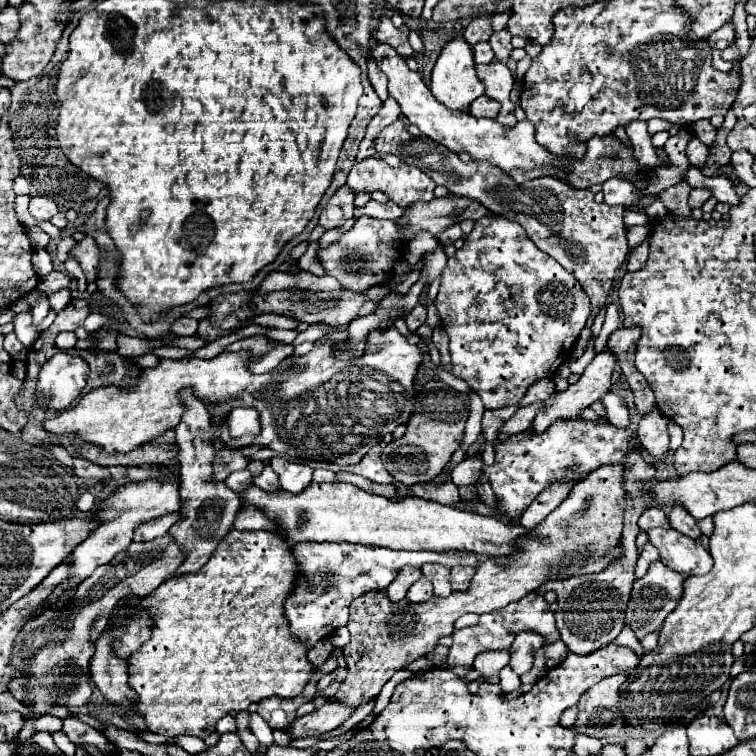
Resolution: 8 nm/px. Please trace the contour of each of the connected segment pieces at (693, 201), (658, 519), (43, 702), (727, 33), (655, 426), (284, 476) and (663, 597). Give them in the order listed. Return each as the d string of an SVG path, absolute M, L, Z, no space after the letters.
M693 189L691 195L689 195L689 207L691 209L701 207L709 197L711 197L711 191L709 189Z
M653 507L653 509L643 511L643 515L639 517L639 529L641 531L647 531L651 527L669 527L667 515L659 507Z
M167 533L147 543L131 543L127 553L123 551L111 563L97 567L97 571L77 587L77 597L65 609L49 609L43 615L31 619L27 631L15 641L13 647L13 665L21 671L29 671L27 699L35 699L35 705L29 707L33 713L45 713L53 705L67 709L81 707L89 703L91 685L89 685L89 661L93 657L93 641L107 627L111 609L117 607L121 599L131 595L145 597L161 583L181 577L177 567L185 561L185 551L173 543L173 537Z
M727 23L727 25L723 25L721 29L717 29L709 39L707 39L707 43L713 47L713 49L725 49L725 47L729 47L731 43L735 41L735 25L731 25L731 23Z
M657 409L647 413L639 421L639 441L643 449L649 453L653 463L665 463L669 451L669 435L667 435L669 419L661 415Z
M273 457L269 461L269 465L279 475L281 487L289 493L295 493L295 495L301 493L313 479L313 469L309 465L303 465L303 463L293 463L293 461L287 461L283 457Z
M655 561L649 565L649 571L643 579L637 579L631 589L631 599L627 603L627 625L633 629L637 639L643 639L647 633L661 629L665 617L677 607L677 599L681 599L683 581L685 575L677 575L675 571L669 571L661 561Z

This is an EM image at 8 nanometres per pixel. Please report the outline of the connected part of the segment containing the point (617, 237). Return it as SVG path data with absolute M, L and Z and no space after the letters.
M401 119L379 133L375 149L377 153L393 153L401 157L401 161L419 167L437 185L447 187L449 193L475 199L491 213L501 215L509 221L517 221L541 251L551 255L561 267L577 277L591 299L591 307L605 306L607 295L613 287L615 271L629 255L623 225L623 205L595 203L595 195L589 189L577 191L555 177L541 177L517 185L511 175L501 175L501 171L497 171L497 167L493 167L491 163L465 163L457 157L457 153L441 147L439 143L433 143L427 137L415 139L405 129Z

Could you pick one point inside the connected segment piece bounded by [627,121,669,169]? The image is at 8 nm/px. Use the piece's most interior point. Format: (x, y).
(646, 157)

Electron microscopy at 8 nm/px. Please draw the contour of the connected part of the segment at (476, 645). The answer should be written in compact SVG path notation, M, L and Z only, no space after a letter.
M529 593L523 599L509 603L509 607L497 609L493 613L485 613L481 615L479 623L475 627L467 627L467 629L457 629L453 631L453 645L449 649L449 657L447 657L447 665L455 667L455 665L463 665L463 667L471 667L475 655L483 653L483 651L497 651L497 649L509 649L513 643L515 633L519 631L535 631L539 635L545 637L545 643L555 643L561 639L557 627L555 627L555 613L549 609L549 603L537 595L537 593Z

